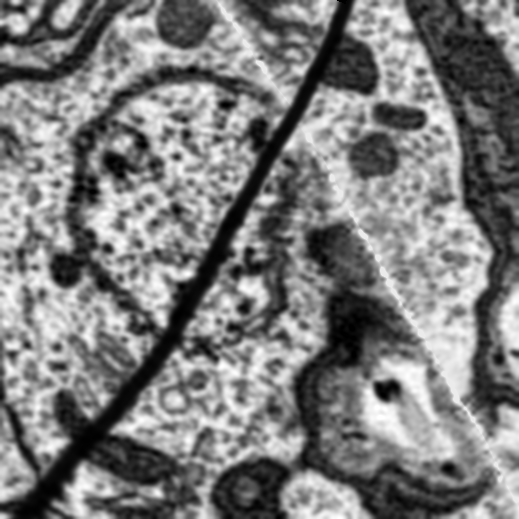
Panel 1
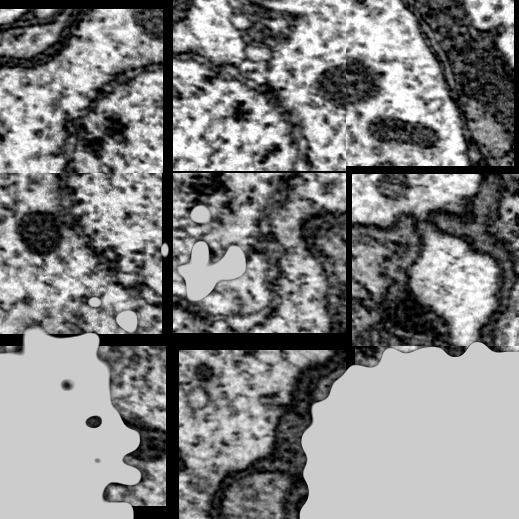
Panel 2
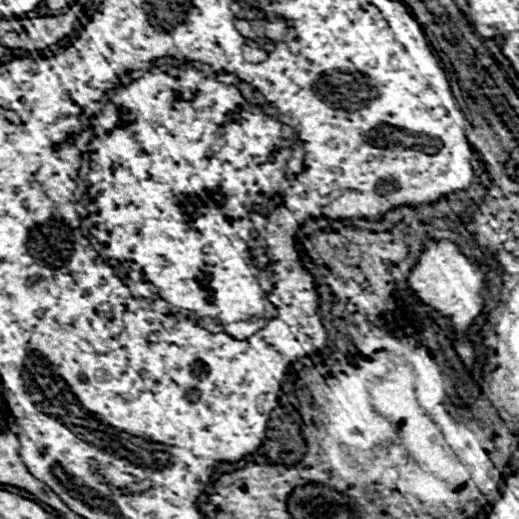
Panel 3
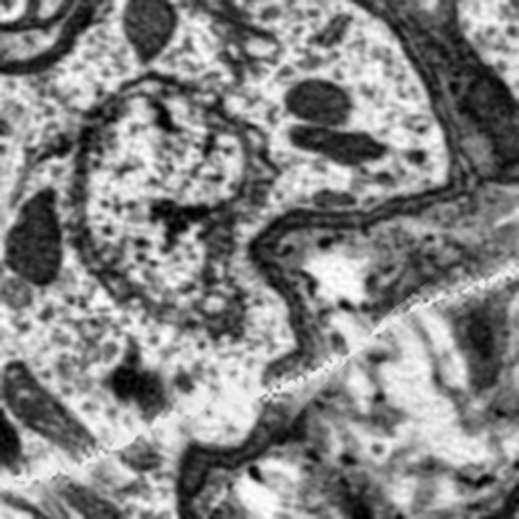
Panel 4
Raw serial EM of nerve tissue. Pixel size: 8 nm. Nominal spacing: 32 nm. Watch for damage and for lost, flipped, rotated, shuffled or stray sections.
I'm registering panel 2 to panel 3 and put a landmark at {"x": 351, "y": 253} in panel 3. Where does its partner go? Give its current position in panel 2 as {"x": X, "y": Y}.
{"x": 356, "y": 253}

